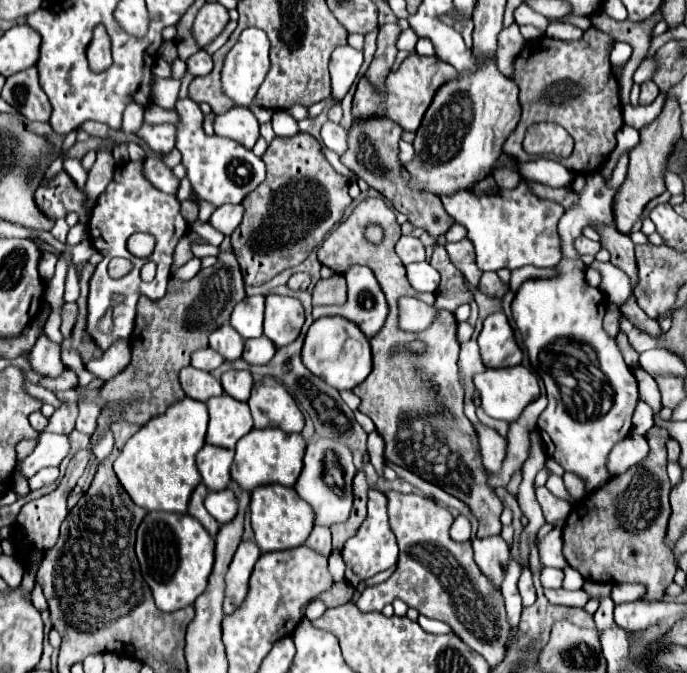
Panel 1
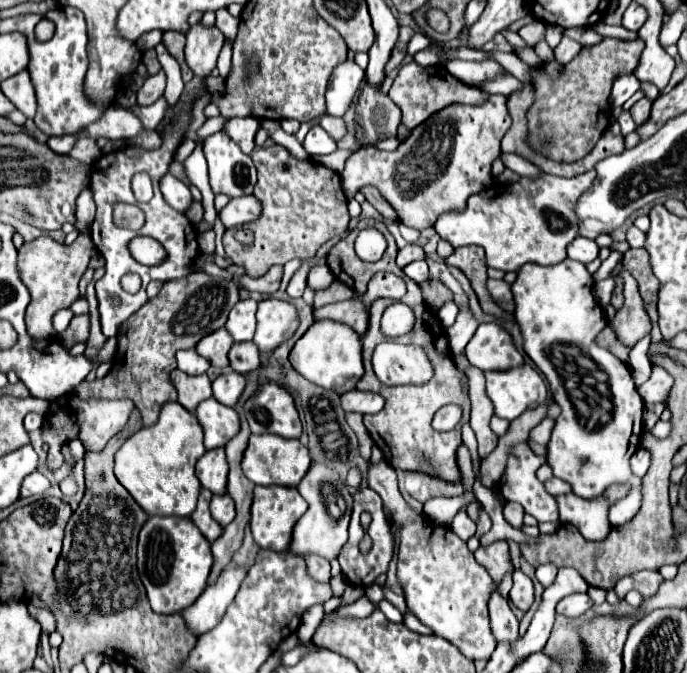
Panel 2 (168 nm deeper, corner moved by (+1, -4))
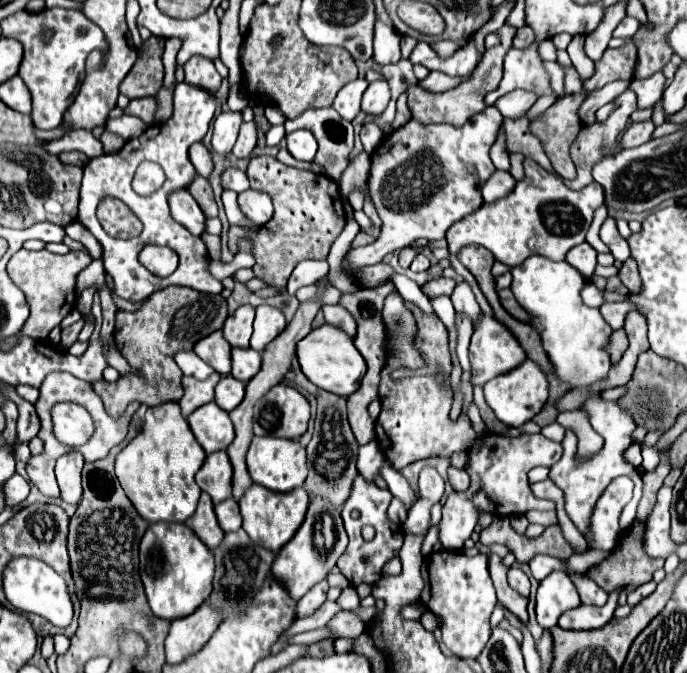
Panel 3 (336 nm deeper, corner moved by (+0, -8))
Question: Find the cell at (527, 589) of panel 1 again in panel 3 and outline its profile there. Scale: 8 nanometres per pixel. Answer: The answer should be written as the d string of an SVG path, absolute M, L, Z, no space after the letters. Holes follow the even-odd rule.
M508 568L508 584L522 596L530 594L530 580L520 568Z

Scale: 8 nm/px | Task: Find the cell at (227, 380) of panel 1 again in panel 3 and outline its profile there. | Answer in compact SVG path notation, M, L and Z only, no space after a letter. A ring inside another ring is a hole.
M222 376L222 380L216 386L216 404L224 408L226 412L232 412L246 394L246 384L238 382L234 376Z

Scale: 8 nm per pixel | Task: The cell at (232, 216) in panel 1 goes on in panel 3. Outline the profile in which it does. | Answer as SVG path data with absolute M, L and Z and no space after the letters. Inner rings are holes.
M246 190L242 194L238 194L238 204L240 204L240 210L252 220L256 222L258 226L266 224L272 214L274 214L274 208L272 208L272 200L266 192L258 192L258 190Z

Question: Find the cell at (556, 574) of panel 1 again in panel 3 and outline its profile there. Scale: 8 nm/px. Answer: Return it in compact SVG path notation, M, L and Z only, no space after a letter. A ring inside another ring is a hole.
M544 554L534 556L534 560L530 560L530 562L528 562L528 566L530 566L532 576L534 576L538 582L540 582L540 580L544 580L550 572L554 572L554 570L562 570L562 568L564 568L564 566L560 564L560 560L558 560L558 558L544 556Z

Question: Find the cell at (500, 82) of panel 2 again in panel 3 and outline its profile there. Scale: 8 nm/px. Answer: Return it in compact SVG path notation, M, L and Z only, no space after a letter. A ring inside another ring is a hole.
M514 90L506 96L502 96L496 104L496 108L502 112L504 118L516 120L518 116L524 116L528 112L528 108L536 102L536 94L526 92L526 90Z

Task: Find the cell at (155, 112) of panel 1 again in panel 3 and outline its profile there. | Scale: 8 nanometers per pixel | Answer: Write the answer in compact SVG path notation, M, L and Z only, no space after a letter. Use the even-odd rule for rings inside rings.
M244 122L240 126L240 134L236 140L236 148L234 148L234 156L236 158L248 158L250 152L256 146L256 124L254 122Z

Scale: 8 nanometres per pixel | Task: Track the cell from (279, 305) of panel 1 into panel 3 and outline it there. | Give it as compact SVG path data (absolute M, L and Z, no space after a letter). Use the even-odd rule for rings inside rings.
M258 306L250 346L256 352L264 352L266 344L272 342L284 328L286 328L286 318L278 308L274 308L274 306Z

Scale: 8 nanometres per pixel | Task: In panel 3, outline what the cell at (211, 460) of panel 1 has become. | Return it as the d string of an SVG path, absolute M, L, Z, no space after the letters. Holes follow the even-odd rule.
M226 452L208 454L202 468L196 474L198 486L212 496L212 502L218 504L232 496L232 464Z

